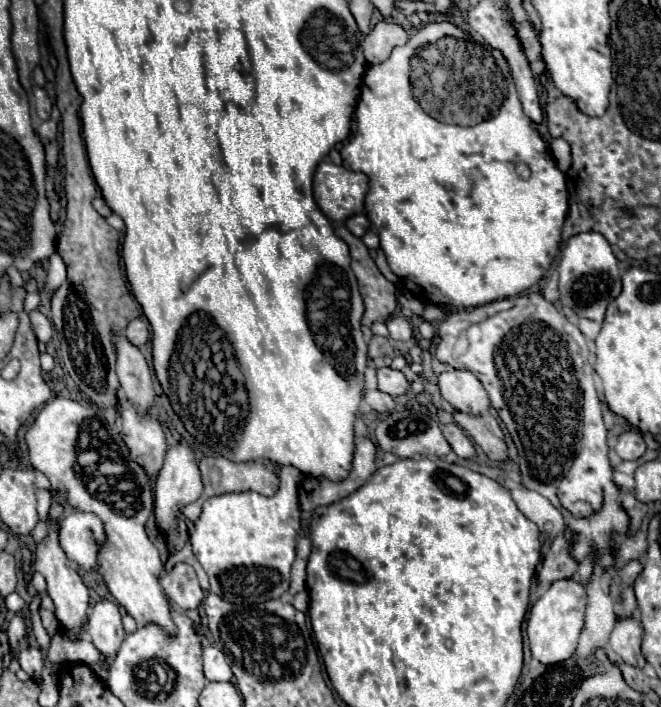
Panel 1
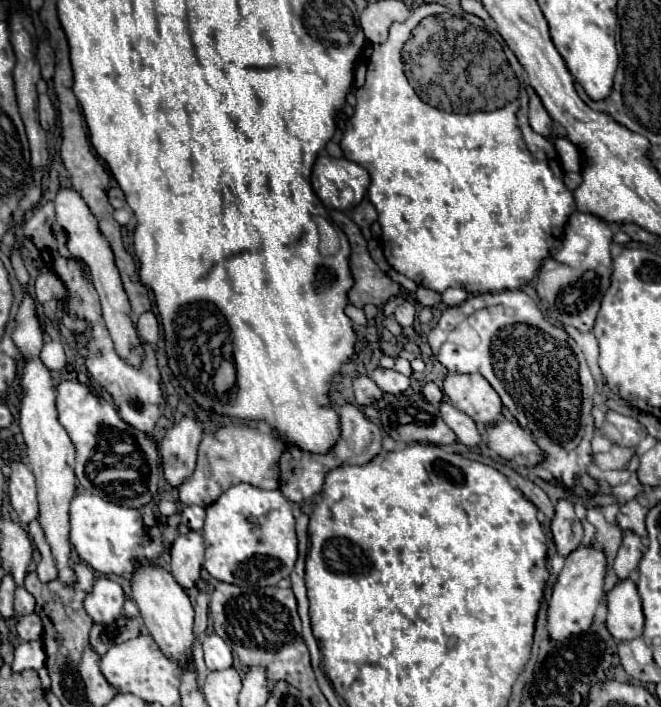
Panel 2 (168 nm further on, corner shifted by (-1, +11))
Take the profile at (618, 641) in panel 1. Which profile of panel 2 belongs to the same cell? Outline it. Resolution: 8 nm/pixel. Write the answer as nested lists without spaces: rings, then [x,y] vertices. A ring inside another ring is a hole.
[[[631,577],[619,581],[607,595],[607,629],[619,641],[631,641],[643,633],[643,609],[637,585]]]

